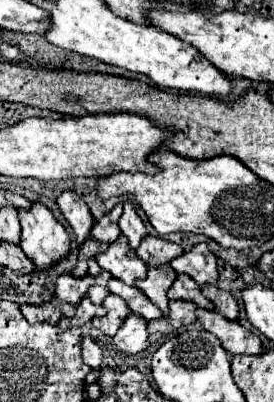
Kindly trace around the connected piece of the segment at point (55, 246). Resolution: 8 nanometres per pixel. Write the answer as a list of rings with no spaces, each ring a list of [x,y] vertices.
[[[32,203],[28,211],[20,209],[18,219],[22,225],[20,247],[38,269],[46,269],[68,255],[70,241],[66,227],[46,205]]]

